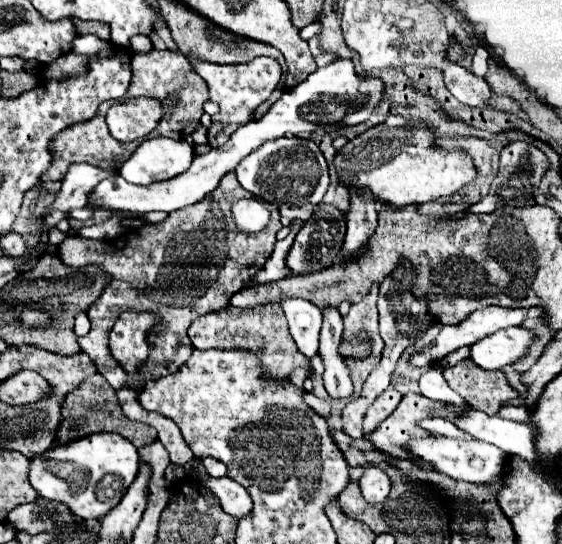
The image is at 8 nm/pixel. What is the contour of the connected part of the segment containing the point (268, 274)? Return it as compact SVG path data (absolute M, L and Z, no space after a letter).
M301 218L291 220L291 232L289 232L289 236L283 238L283 240L279 240L279 242L275 244L273 256L267 260L265 268L263 268L257 276L251 276L251 280L245 285L246 287L259 285L261 282L273 282L273 280L281 280L281 278L293 276L291 270L285 268L285 264L287 264L289 248L291 248L291 244L295 242L295 236L297 236L297 232L301 230L301 226L303 226L303 220L301 220Z

